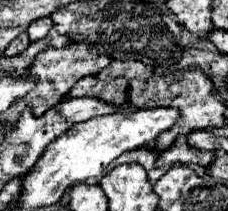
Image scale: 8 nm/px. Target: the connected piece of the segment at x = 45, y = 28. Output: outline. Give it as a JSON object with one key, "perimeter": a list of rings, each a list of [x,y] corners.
{"perimeter":[[[47,17],[47,19],[39,19],[39,21],[33,21],[31,25],[29,25],[29,29],[27,29],[27,33],[29,33],[29,39],[31,41],[37,41],[37,39],[43,39],[47,33],[49,33],[49,29],[53,27],[53,23],[51,23],[51,19]]]}

